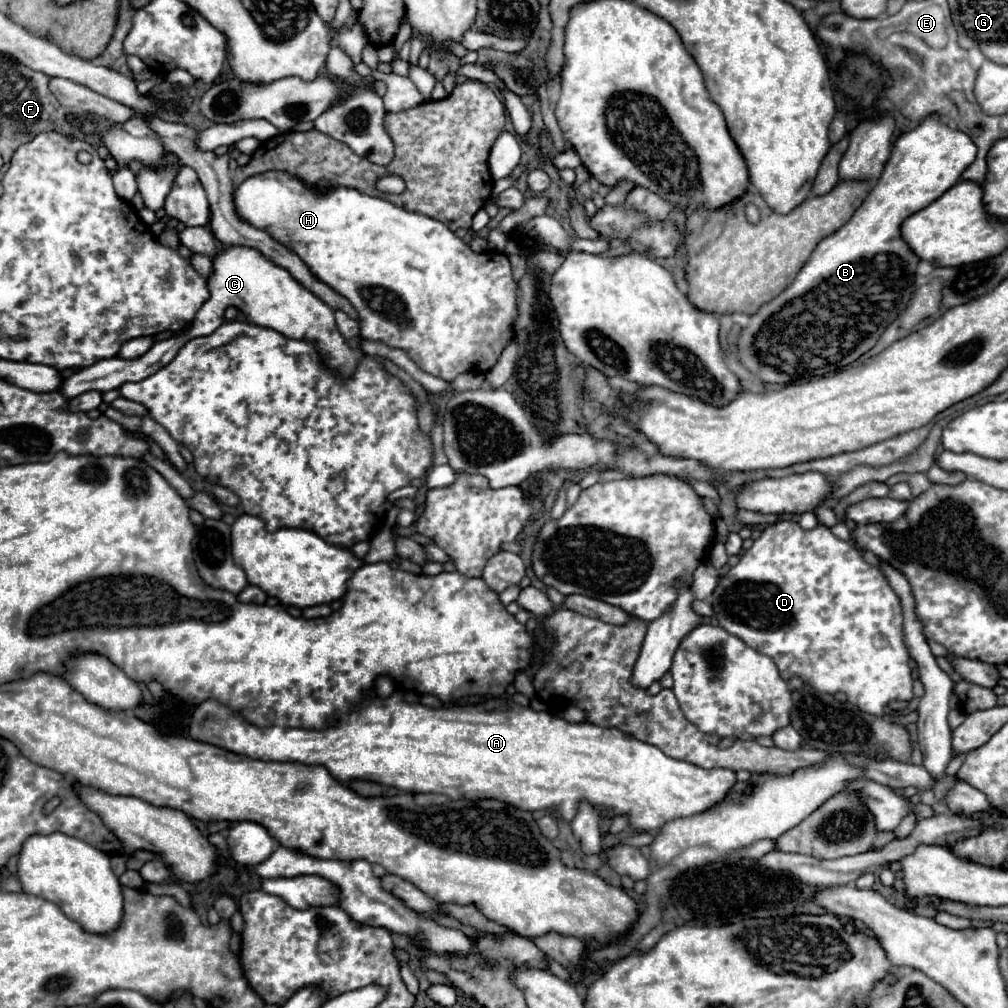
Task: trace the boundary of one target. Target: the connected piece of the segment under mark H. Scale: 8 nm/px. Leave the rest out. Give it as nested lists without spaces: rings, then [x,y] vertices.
[[[268,170],[264,174],[256,174],[246,178],[242,184],[238,184],[234,188],[234,210],[236,214],[248,222],[250,226],[258,228],[258,230],[266,230],[276,242],[284,244],[286,248],[290,248],[294,254],[298,254],[302,258],[302,262],[310,268],[310,272],[324,284],[332,286],[338,294],[342,294],[344,298],[348,298],[352,302],[352,306],[358,310],[360,314],[360,336],[370,338],[370,340],[380,340],[386,342],[392,348],[402,348],[410,354],[410,358],[428,374],[438,376],[446,382],[452,382],[456,378],[456,374],[462,372],[488,372],[500,358],[500,352],[504,346],[508,346],[510,342],[514,342],[514,318],[516,318],[516,302],[518,302],[518,286],[516,280],[512,278],[512,270],[510,270],[510,262],[506,258],[506,254],[498,254],[498,252],[482,252],[476,254],[470,250],[468,244],[464,244],[446,224],[428,218],[424,214],[416,214],[416,212],[408,212],[400,206],[394,206],[388,200],[382,198],[374,198],[374,196],[366,196],[360,194],[354,188],[344,188],[344,186],[336,186],[336,188],[328,188],[328,190],[320,190],[314,186],[308,186],[304,180],[296,178],[294,174],[282,172],[282,170]]]

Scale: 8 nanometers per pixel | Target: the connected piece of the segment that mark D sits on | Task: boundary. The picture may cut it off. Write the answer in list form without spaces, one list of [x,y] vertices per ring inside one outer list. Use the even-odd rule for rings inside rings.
[[[792,520],[766,526],[738,564],[718,580],[712,610],[720,628],[770,656],[784,680],[798,676],[820,692],[844,692],[848,702],[874,716],[884,716],[890,700],[912,700],[910,654],[904,644],[900,598],[878,568],[870,566],[854,546],[836,538],[826,526],[804,530]]]

